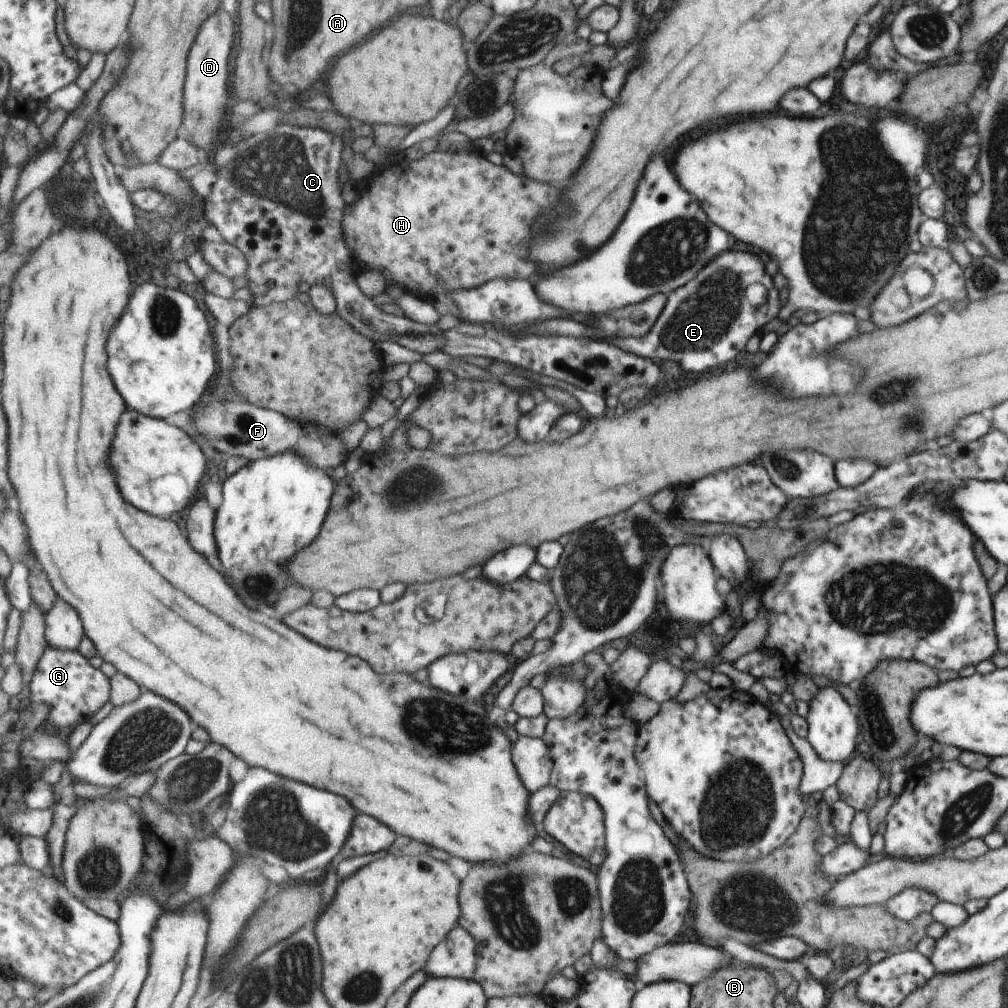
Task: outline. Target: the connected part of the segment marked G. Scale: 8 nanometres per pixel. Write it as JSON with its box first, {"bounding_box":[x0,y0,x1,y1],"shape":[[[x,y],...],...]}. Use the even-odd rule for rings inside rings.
{"bounding_box":[30,647,112,728],"shape":[[[51,647],[45,649],[30,680],[31,700],[45,702],[50,707],[47,722],[58,727],[74,728],[87,722],[99,708],[111,702],[112,684],[98,668],[93,668],[81,651],[66,651]]]}

